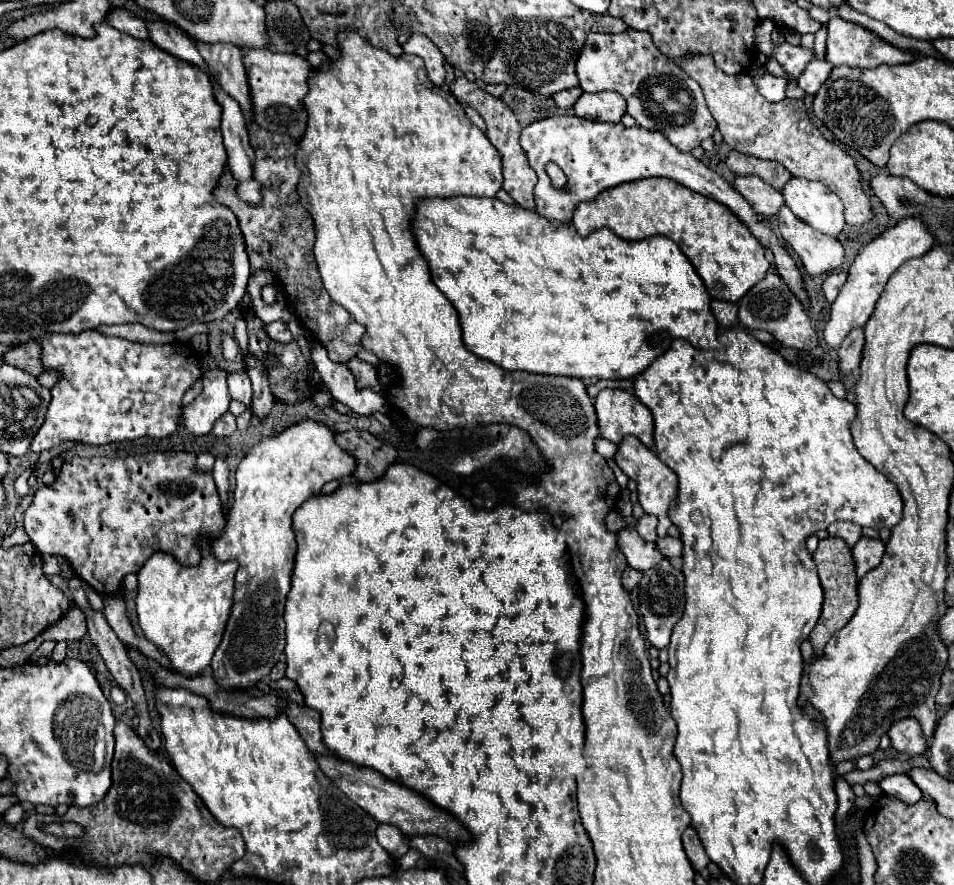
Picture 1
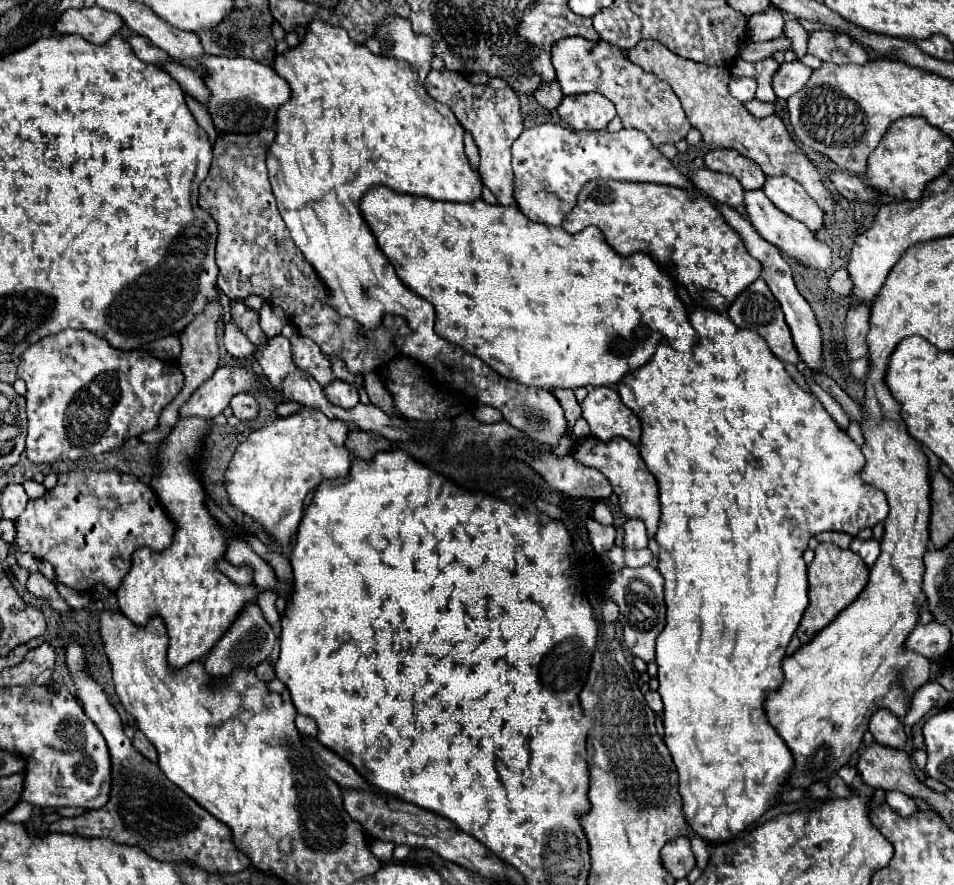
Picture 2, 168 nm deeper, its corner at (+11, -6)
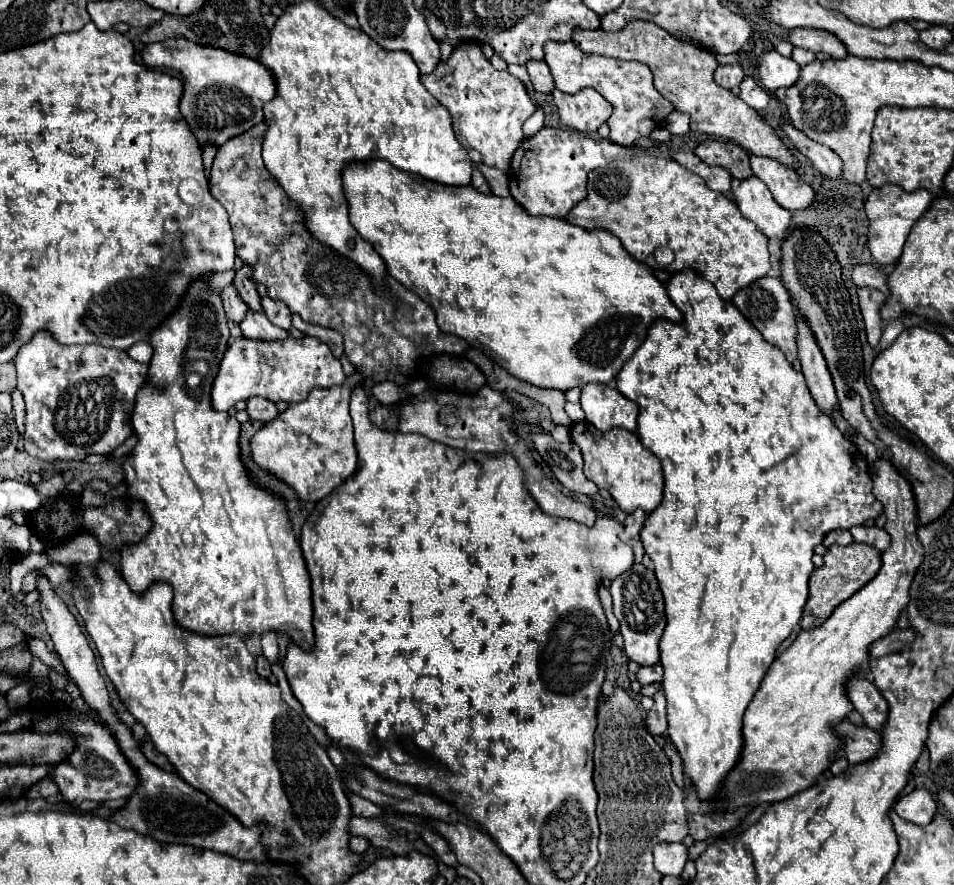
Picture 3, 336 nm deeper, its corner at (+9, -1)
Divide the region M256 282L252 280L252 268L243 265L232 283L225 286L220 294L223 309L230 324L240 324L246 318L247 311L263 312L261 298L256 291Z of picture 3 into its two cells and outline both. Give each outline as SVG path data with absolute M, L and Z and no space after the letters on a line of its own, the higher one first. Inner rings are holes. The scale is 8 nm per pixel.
M243 265L239 271L236 270L236 277L233 277L231 284L250 311L263 312L261 298L256 291L257 284L252 280L252 268Z
M233 285L225 286L220 294L223 303L223 309L230 324L240 324L246 318L247 311L249 310L241 300L240 295L236 292Z

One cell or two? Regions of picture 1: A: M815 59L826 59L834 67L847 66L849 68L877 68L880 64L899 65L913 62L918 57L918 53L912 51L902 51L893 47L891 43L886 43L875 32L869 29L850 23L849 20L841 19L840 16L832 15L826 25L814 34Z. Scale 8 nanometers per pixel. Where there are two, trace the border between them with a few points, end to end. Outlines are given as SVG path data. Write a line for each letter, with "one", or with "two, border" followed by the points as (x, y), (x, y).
A: two, border (826, 25), (826, 42), (826, 58)

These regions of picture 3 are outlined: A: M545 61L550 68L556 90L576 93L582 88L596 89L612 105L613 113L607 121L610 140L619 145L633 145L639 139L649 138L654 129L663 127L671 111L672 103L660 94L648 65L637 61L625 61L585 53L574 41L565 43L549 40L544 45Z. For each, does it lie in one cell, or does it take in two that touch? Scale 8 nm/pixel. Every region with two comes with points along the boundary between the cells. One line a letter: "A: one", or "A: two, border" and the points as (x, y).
A: one

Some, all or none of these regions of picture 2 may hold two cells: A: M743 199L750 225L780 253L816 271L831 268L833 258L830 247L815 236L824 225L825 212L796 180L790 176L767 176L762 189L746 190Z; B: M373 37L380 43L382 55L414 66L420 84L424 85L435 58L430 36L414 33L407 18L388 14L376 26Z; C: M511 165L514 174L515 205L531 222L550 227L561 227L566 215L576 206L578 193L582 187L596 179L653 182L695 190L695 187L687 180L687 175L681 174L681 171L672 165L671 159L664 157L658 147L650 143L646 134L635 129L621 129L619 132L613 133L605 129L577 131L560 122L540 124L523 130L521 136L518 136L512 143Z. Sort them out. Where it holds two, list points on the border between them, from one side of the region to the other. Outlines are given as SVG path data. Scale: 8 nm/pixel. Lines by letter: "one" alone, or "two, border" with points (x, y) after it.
A: two, border (761, 189), (778, 208), (794, 219), (801, 221), (814, 233)
B: one
C: one

